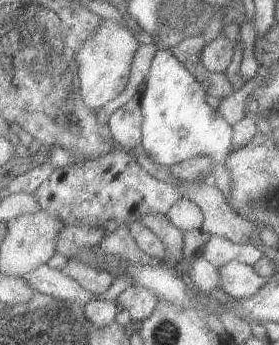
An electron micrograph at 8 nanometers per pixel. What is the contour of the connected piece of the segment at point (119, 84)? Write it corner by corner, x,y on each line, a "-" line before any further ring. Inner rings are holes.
105,19
103,27
97,31
97,35
93,35
83,45
78,57
79,63
81,63
81,83
84,98
92,108
98,111
113,99
117,99
121,93
125,93
125,89
131,81
133,61
135,61
139,49
141,49
141,41
137,39
137,35
113,19

